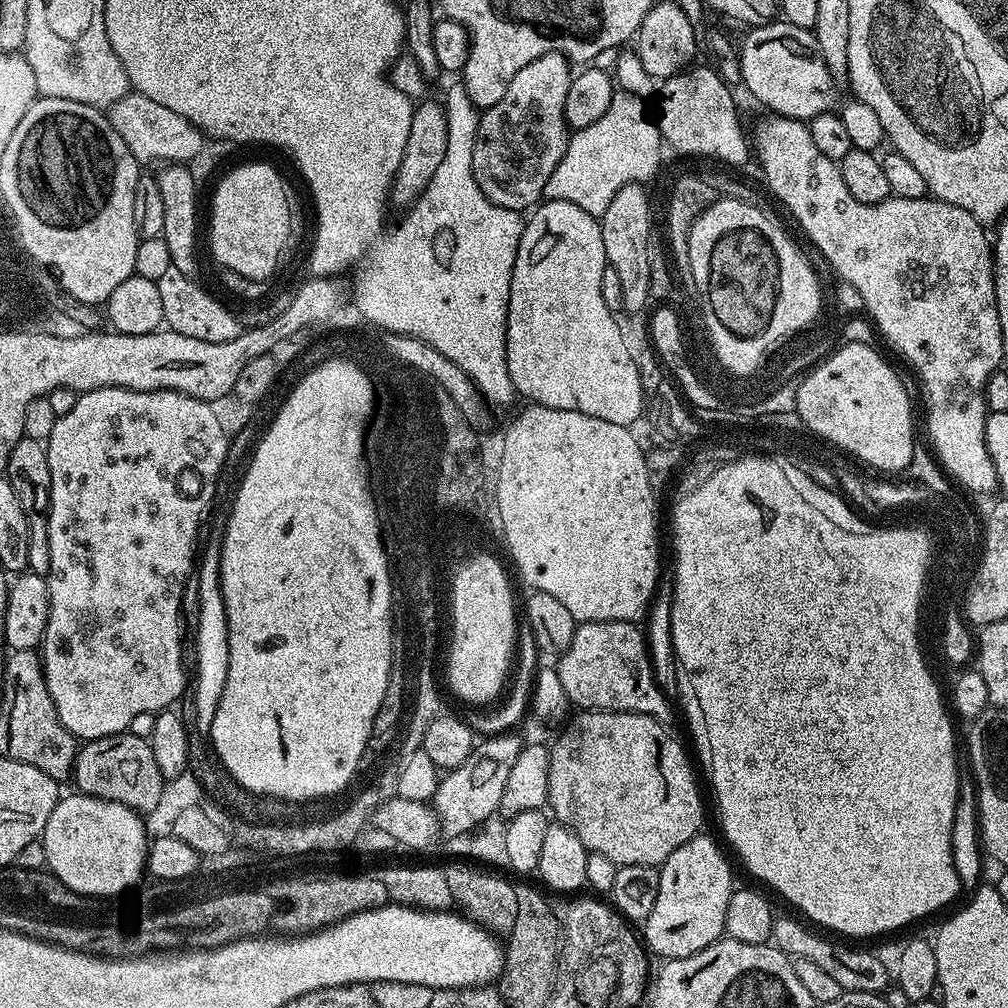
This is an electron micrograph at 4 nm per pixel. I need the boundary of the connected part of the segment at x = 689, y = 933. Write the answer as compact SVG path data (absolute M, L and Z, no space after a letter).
M698 834L690 842L678 846L658 868L658 902L654 902L654 910L650 910L647 920L643 921L642 940L664 960L698 954L698 950L725 935L726 906L730 906L734 891L732 868L719 846L704 835Z

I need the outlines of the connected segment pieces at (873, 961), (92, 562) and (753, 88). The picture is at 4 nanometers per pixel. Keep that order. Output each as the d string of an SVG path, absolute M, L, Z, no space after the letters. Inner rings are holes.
M796 920L772 921L771 943L781 952L787 952L789 957L810 958L826 974L832 975L840 989L846 992L875 992L883 993L890 984L890 968L883 964L872 952L863 952L860 948L847 948L844 944L835 944L832 940L823 940L811 932L811 927L803 928ZM889 980L889 981L888 981Z
M95 388L89 392L81 392L74 402L74 410L70 414L62 414L56 417L54 430L50 430L46 441L48 450L48 461L50 462L50 498L48 499L48 532L50 538L50 570L46 577L48 582L48 621L44 631L42 641L42 663L44 665L44 681L50 690L50 698L54 698L54 706L58 710L58 718L66 730L75 736L77 741L87 742L113 736L119 732L128 731L130 722L138 718L138 714L162 712L171 709L185 695L184 692L184 648L180 645L180 603L184 600L184 587L188 584L194 572L194 561L198 556L198 546L196 550L196 535L200 532L200 519L204 516L204 511L208 508L208 503L212 500L212 495L216 492L216 475L221 475L224 467L224 459L227 456L230 441L229 433L224 433L224 424L220 421L220 416L215 412L213 405L206 400L199 400L193 396L187 396L174 390L154 390L153 392L143 392L142 390L130 390L129 388Z
M769 22L745 32L744 45L741 43L738 48L740 79L749 94L769 108L769 113L807 122L833 107L833 76L819 55L804 53L811 53L816 47L816 37L809 29L787 22Z

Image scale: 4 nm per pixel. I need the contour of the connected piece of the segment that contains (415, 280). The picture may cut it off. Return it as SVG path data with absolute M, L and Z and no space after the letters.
M464 104L449 109L448 113L448 141L446 142L446 158L442 158L442 166L438 166L438 174L430 178L430 186L417 199L411 208L407 209L404 221L381 242L372 256L372 261L360 272L356 280L356 308L372 324L384 328L385 333L413 336L424 343L428 343L450 358L451 362L460 366L469 378L476 384L480 395L489 405L508 404L517 399L518 393L514 382L510 378L510 370L506 366L506 326L508 325L508 303L510 302L510 286L514 274L514 258L518 254L520 239L524 233L525 217L514 210L506 210L502 206L492 204L482 190L478 190L478 182L474 182L472 163L474 162L474 138L478 130L480 112L472 104Z

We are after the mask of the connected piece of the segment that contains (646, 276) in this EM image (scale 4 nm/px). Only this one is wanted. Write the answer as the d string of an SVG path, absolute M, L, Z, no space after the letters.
M640 182L622 186L622 190L614 194L614 202L610 202L610 206L606 206L604 215L599 217L602 246L606 246L608 263L618 274L618 282L622 285L624 312L628 314L643 313L643 308L650 303L650 286L654 282L652 276L654 264L648 258L652 208L648 205L648 196L644 193L644 188L645 185Z

